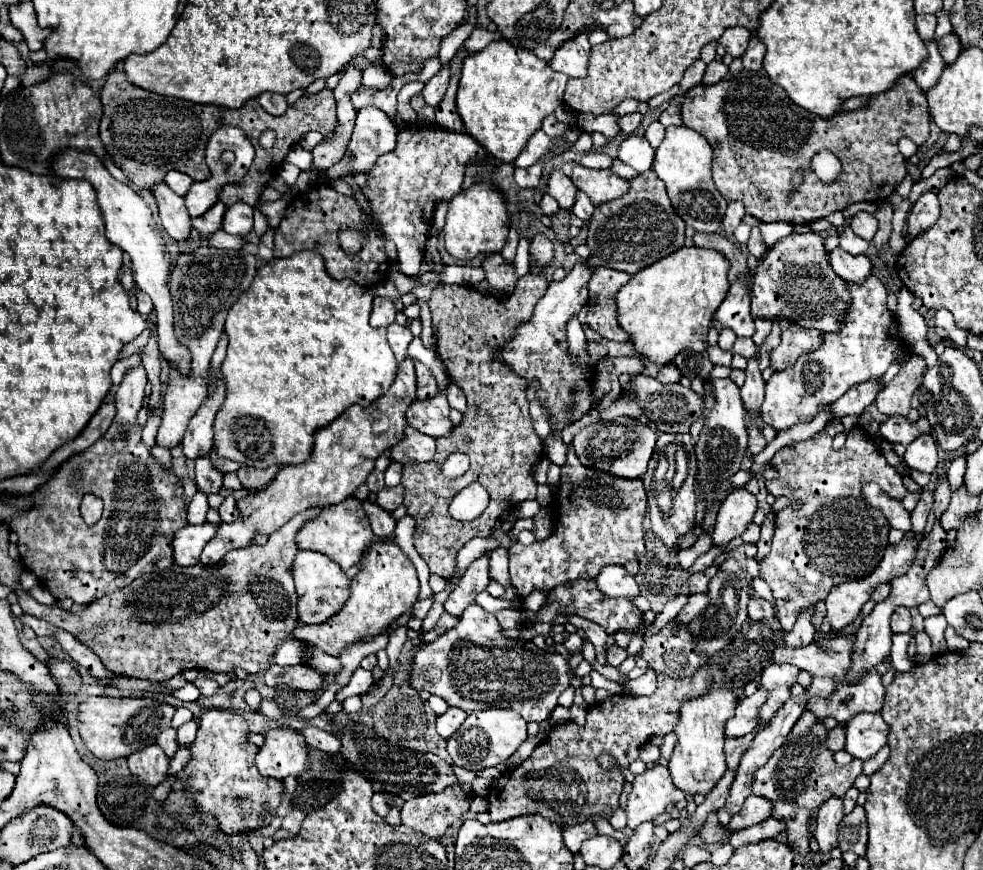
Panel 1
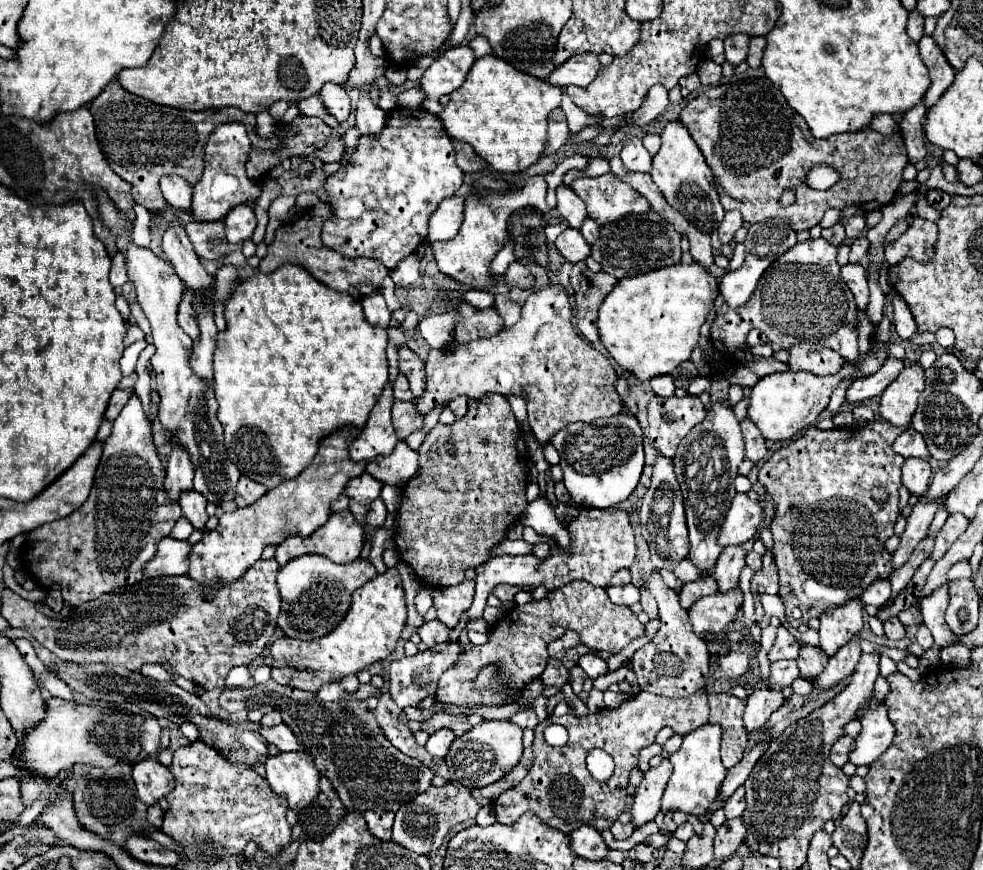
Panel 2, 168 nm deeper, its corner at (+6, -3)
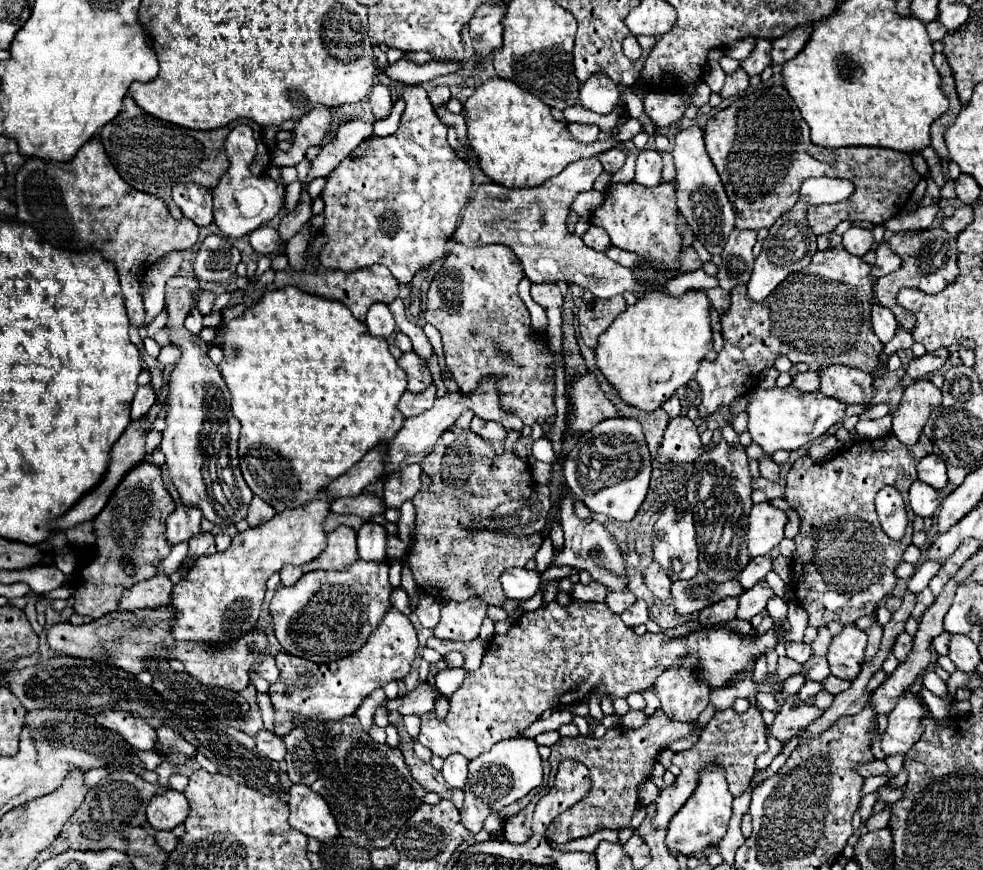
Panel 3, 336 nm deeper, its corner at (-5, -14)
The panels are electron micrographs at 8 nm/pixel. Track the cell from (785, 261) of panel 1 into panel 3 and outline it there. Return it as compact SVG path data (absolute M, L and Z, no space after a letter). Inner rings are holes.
M837 246L833 250L815 252L811 258L811 264L803 268L801 272L793 272L763 300L763 304L751 304L745 298L745 290L733 288L731 290L731 312L725 312L721 316L723 326L723 340L725 346L717 354L713 362L701 360L695 380L701 386L703 400L699 404L701 418L707 418L711 412L715 412L719 406L729 406L737 396L743 396L753 390L759 382L759 374L763 368L773 366L775 358L779 354L787 354L793 364L805 362L809 370L825 368L829 364L845 364L851 368L859 368L863 372L873 372L879 364L879 356L883 350L881 340L875 336L871 328L871 300L873 300L873 288L871 288L871 266L865 264L859 256L849 254L843 246Z

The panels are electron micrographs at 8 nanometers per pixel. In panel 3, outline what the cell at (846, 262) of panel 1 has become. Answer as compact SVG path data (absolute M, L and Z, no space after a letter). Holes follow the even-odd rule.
M871 304L871 324L873 324L873 330L875 330L877 338L883 344L887 344L893 338L895 328L897 328L897 320L891 314L891 310L881 306L881 304Z

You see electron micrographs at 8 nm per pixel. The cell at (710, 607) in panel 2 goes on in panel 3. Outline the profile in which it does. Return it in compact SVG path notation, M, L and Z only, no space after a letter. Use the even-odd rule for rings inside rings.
M755 584L753 588L745 590L739 596L739 608L737 608L737 620L751 620L761 610L765 610L767 600L773 596L773 590L767 584Z

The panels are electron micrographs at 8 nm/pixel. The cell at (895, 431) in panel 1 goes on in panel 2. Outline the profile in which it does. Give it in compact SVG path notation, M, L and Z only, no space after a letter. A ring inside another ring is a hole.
M908 427L894 443L894 451L900 453L904 459L910 457L920 457L920 459L930 459L930 451L924 445L924 439L920 433L916 433L912 427Z

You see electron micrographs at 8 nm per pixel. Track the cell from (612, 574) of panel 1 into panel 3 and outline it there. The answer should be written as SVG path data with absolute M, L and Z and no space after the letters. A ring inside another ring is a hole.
M637 600L631 608L627 608L623 614L621 614L623 622L627 626L637 626L637 624L645 624L649 620L649 612L647 612L647 604L643 600Z

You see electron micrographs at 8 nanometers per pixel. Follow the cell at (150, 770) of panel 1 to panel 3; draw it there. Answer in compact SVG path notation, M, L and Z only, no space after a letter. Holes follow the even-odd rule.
M167 790L161 796L153 796L147 806L147 820L155 830L173 830L177 824L185 822L189 814L189 802L183 792Z

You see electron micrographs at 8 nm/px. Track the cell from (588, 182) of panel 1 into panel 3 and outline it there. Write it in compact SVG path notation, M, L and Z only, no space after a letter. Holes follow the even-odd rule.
M635 182L611 184L605 192L605 202L593 212L591 224L601 226L609 234L611 244L619 246L621 250L629 250L647 260L653 260L657 268L677 268L681 236L677 228L677 204L673 184L659 184L653 188L645 188Z

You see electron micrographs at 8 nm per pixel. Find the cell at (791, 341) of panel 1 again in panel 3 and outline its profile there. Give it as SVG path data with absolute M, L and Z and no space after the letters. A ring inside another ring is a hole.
M843 364L819 370L819 390L825 396L843 400L845 404L867 404L873 398L871 374Z

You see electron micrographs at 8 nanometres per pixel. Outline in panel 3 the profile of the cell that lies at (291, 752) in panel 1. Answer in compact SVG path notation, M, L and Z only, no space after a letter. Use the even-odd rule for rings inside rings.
M293 784L289 788L289 810L289 824L307 836L325 842L339 834L337 822L329 812L327 802L323 802L323 796L305 784Z

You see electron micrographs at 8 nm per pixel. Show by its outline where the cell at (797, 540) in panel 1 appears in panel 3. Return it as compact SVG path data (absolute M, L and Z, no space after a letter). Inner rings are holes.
M887 434L885 438L877 440L857 440L851 448L841 450L837 456L825 462L817 462L809 454L803 454L793 464L785 482L785 500L801 518L801 528L799 534L795 536L797 552L811 552L811 556L803 554L803 558L797 558L793 582L795 582L795 596L809 614L809 626L821 628L827 626L829 622L853 624L857 618L871 614L887 596L891 596L897 584L895 568L903 560L907 544L911 544L913 528L909 526L909 530L901 540L889 538L877 520L875 494L883 486L893 484L907 504L909 486L917 480L917 462L923 456L927 456L927 452L931 452L931 442L927 440L925 434L921 434L919 442L913 446L905 446L903 442L897 440L895 434Z

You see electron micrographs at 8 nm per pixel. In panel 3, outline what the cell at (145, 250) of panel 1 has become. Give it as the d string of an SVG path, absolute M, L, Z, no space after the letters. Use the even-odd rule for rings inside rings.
M177 276L165 284L165 310L169 318L165 330L169 342L181 350L181 356L175 362L167 382L167 428L163 430L161 450L181 500L187 506L199 506L203 518L211 520L213 524L229 526L247 516L247 506L253 492L239 470L237 438L241 424L231 412L229 388L225 386L219 368L209 358L209 344L183 328L185 316L195 306L197 290L199 280L195 278Z

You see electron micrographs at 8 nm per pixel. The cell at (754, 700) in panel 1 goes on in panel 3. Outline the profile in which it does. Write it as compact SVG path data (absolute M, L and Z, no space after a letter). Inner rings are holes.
M783 704L783 708L777 712L775 722L767 728L767 732L771 736L775 736L777 740L787 742L801 728L809 726L815 720L815 716L821 716L821 714L823 714L823 710L809 706L809 704L801 704L801 706L795 706L795 708L791 708L789 704Z

